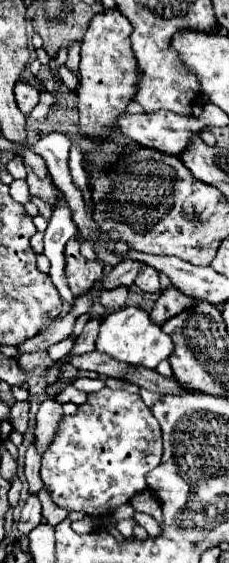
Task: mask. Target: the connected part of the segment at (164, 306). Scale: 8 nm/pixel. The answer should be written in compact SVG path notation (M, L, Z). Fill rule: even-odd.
M169 285L167 291L163 291L159 295L159 299L155 301L155 307L151 311L151 319L155 323L165 323L167 319L179 315L183 309L189 309L191 305L195 305L195 299L185 295L183 291L179 291L175 285Z

